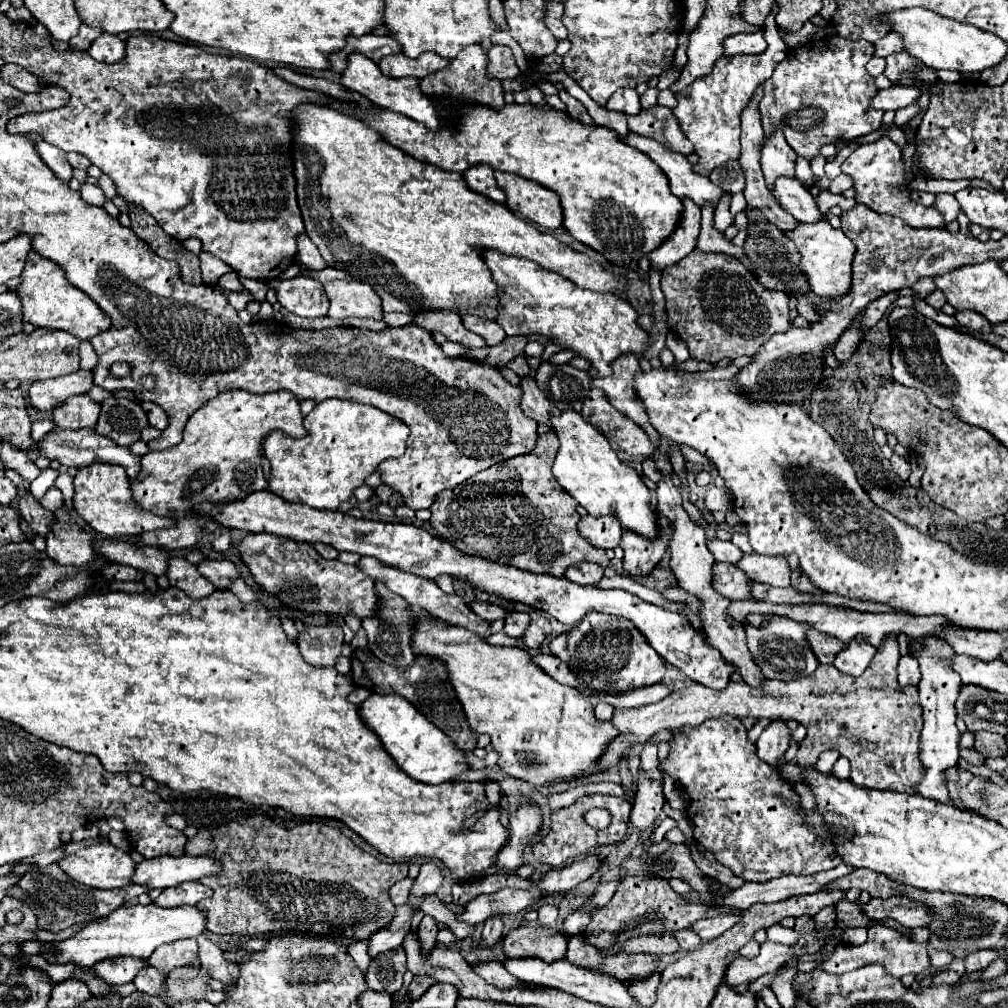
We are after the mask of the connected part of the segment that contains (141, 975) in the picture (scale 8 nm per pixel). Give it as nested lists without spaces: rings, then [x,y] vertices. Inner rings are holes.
[[[148,966],[146,970],[138,972],[138,976],[134,978],[134,984],[136,984],[136,990],[140,992],[146,992],[150,996],[160,996],[164,992],[164,980],[166,980],[166,974]]]

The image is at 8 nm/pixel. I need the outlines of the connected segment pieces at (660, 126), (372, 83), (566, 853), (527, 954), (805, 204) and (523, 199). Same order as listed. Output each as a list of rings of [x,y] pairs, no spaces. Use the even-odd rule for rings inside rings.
[[[654,106],[650,110],[642,110],[634,118],[628,118],[628,128],[642,136],[654,138],[660,144],[664,144],[670,150],[680,152],[684,156],[694,152],[692,142],[680,130],[678,118],[666,106]]]
[[[354,54],[354,58],[350,58],[350,66],[346,68],[346,74],[342,74],[342,86],[362,94],[364,98],[368,98],[370,102],[374,102],[384,110],[402,114],[406,118],[424,124],[428,130],[440,130],[440,118],[436,114],[436,108],[428,100],[428,96],[422,94],[418,78],[386,78],[382,76],[378,64],[370,62],[370,58],[366,58],[364,54]]]
[[[600,794],[584,796],[576,804],[568,806],[568,808],[554,810],[552,812],[552,830],[550,830],[550,834],[546,838],[542,838],[538,844],[534,844],[534,856],[540,862],[544,862],[544,864],[548,864],[552,868],[558,868],[558,866],[566,866],[570,862],[570,858],[576,858],[580,854],[588,854],[588,852],[594,852],[596,846],[618,844],[624,838],[624,834],[626,834],[630,810],[632,810],[632,804],[626,802],[624,798],[600,796]],[[592,808],[606,808],[612,814],[612,822],[610,822],[608,828],[604,828],[604,830],[590,830],[590,826],[584,820],[584,814],[588,810],[592,810]]]
[[[518,926],[502,944],[508,958],[540,958],[544,962],[564,958],[568,948],[566,936],[546,926]]]
[[[778,178],[778,182],[774,182],[772,194],[798,222],[810,224],[824,220],[824,214],[818,210],[816,200],[796,178]]]
[[[496,172],[494,176],[498,186],[506,192],[506,206],[512,212],[520,212],[522,216],[550,230],[562,228],[562,206],[556,192],[516,174]]]

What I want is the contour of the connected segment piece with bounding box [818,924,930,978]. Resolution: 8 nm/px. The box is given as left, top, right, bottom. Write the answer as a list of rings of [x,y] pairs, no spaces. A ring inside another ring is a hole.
[[[878,924],[878,926],[870,928],[870,938],[862,946],[852,946],[848,950],[846,944],[840,944],[822,964],[818,964],[818,968],[828,970],[828,974],[842,974],[842,972],[850,972],[850,970],[862,968],[866,964],[878,962],[878,964],[886,966],[888,974],[892,974],[894,978],[902,978],[904,974],[920,974],[922,970],[930,968],[930,958],[928,958],[926,946],[928,944],[912,942],[904,934],[898,934],[894,928],[886,928],[884,924]]]

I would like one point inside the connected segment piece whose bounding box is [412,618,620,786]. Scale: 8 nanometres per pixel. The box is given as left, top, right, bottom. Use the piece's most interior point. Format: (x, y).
(546, 733)

